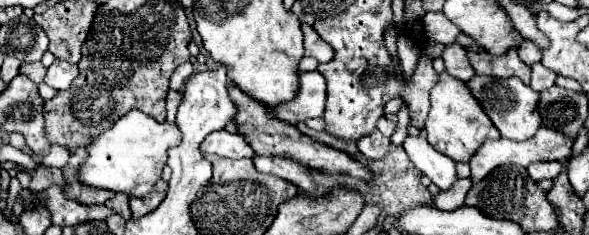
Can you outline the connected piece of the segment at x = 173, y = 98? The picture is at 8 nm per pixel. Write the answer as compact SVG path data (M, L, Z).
M174 90L168 92L168 118L166 118L168 122L174 122L174 118L176 118L180 98L182 98L182 92L174 92Z

